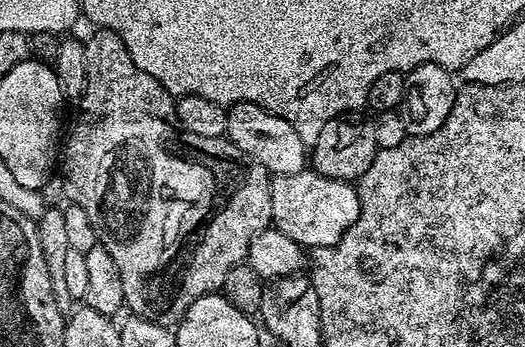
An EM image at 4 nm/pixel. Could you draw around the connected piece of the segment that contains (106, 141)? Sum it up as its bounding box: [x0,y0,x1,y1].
[60,28,274,327]

